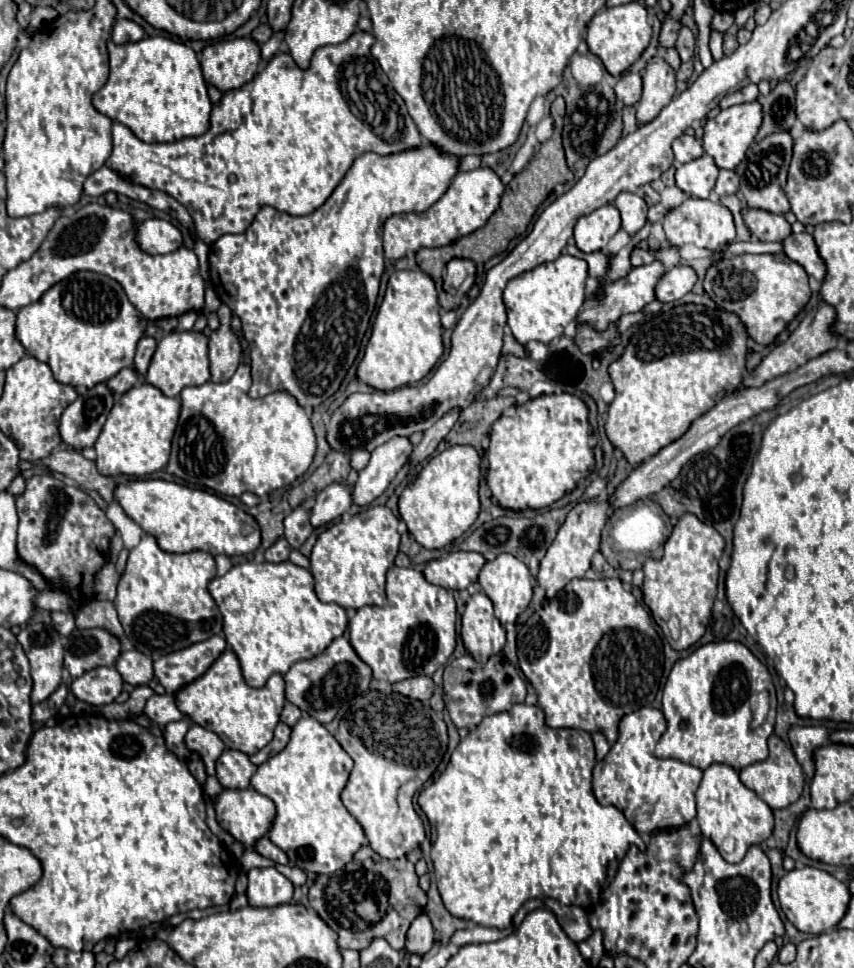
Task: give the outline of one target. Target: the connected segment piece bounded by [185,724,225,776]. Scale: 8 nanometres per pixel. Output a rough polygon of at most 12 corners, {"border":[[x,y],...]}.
{"border":[[191,724],[185,736],[189,750],[201,754],[207,776],[225,748],[213,732]]}

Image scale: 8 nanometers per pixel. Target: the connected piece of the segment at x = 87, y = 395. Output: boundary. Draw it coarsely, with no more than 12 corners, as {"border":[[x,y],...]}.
{"border":[[105,384],[83,392],[59,422],[73,450],[93,448],[113,406]]}

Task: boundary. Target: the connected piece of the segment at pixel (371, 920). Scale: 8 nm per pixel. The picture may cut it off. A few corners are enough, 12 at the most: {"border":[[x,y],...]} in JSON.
{"border":[[365,844],[309,906],[341,948],[403,950],[427,908],[415,866]]}

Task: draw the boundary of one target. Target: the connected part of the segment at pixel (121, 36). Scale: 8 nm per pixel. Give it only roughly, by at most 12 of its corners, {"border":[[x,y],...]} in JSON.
{"border":[[117,20],[111,32],[115,44],[137,42],[143,28],[133,20]]}

